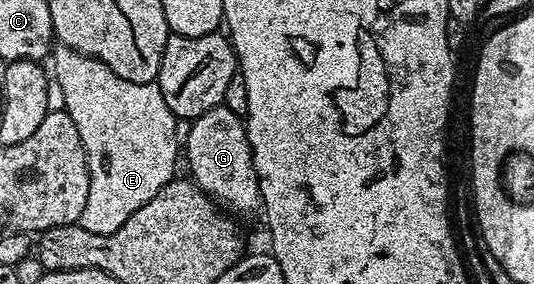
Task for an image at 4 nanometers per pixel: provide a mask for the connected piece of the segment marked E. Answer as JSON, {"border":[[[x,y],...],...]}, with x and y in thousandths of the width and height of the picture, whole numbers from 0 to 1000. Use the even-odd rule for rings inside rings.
{"border":[[[116,158],[97,183],[97,208],[97,275],[118,313],[124,359],[120,391],[129,401],[133,426],[140,426],[140,454],[148,454],[159,563],[167,585],[167,676],[163,722],[155,722],[150,792],[157,813],[180,827],[212,827],[223,792],[230,792],[230,778],[245,764],[245,750],[275,722],[275,708],[283,708],[283,694],[290,694],[290,680],[298,680],[305,651],[328,627],[330,602],[324,599],[331,588],[331,560],[335,574],[335,423],[320,398],[320,384],[313,384],[313,356],[305,356],[305,327],[292,289],[238,285],[169,194],[135,180],[131,165]]]}

